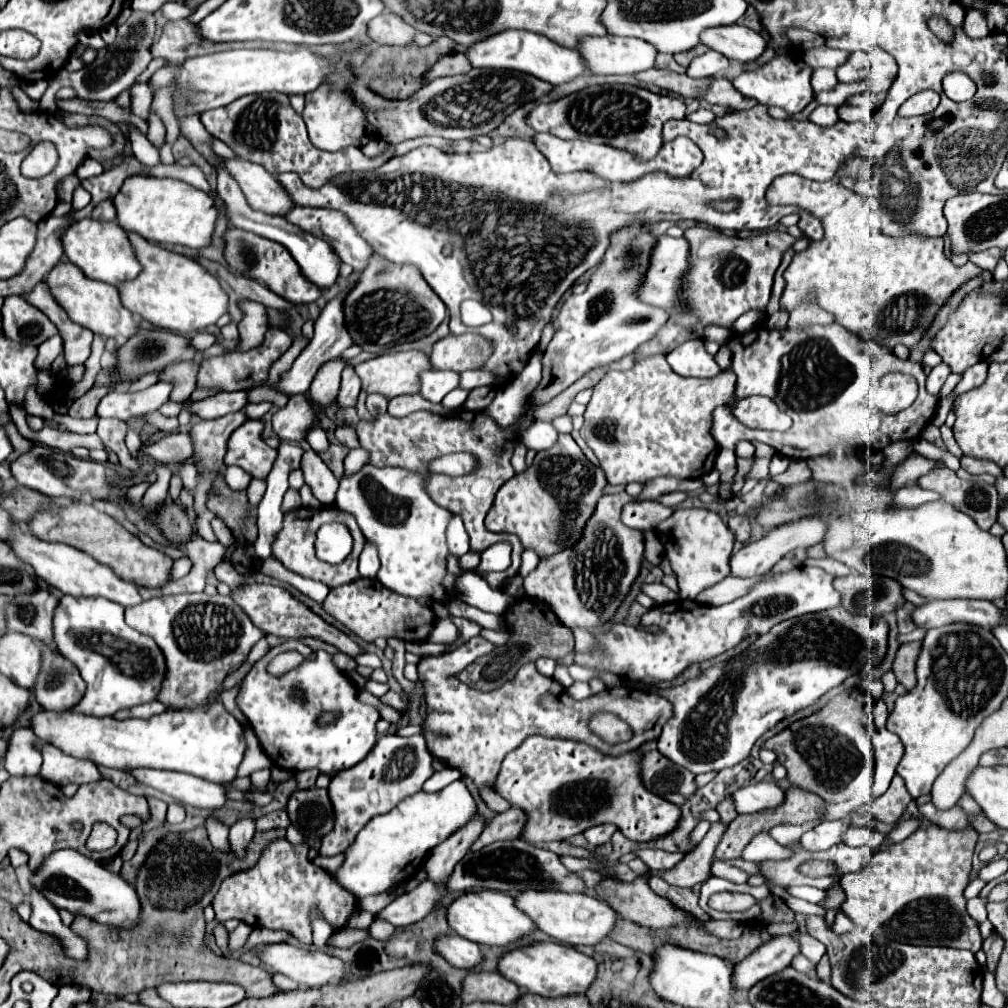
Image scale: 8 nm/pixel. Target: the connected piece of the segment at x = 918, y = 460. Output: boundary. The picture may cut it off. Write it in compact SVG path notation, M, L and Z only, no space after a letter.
M913 453L913 455L897 469L897 473L893 475L893 485L891 485L889 489L891 489L891 491L897 491L897 489L901 489L907 481L913 481L913 479L921 477L921 475L925 475L927 471L931 471L931 469L935 469L935 467L939 467L939 465L941 465L939 461L933 461L933 459L927 459L927 457L919 455L919 453Z

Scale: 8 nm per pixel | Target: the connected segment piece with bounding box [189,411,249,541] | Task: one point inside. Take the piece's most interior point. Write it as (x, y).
(209, 438)

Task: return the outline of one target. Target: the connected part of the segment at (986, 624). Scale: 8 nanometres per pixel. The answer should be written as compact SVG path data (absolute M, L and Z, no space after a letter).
M949 599L949 601L927 601L911 613L911 621L917 627L933 629L943 627L947 623L965 621L983 629L995 627L999 623L1001 609L997 609L991 601L973 601L973 599Z

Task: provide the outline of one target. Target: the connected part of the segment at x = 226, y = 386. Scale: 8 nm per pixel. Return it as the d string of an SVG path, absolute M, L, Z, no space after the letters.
M269 329L263 343L249 351L233 351L225 353L213 359L205 359L197 374L196 385L200 388L217 388L219 391L247 391L253 387L263 385L263 381L269 377L269 367L291 347L289 333L281 329Z

